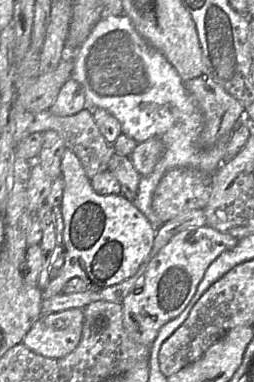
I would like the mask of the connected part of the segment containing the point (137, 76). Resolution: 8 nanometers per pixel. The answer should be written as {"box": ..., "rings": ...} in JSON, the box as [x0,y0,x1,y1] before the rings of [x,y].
{"box":[71,16,228,229],"rings":[[[109,16],[95,24],[76,53],[71,79],[83,87],[87,110],[107,110],[120,122],[122,134],[137,143],[158,138],[164,144],[162,158],[150,175],[141,177],[133,201],[154,228],[158,229],[162,223],[152,208],[153,194],[169,170],[189,168],[214,173],[225,161],[228,139],[220,140],[209,149],[197,146],[197,138],[204,126],[204,116],[197,101],[186,90],[174,67],[140,36],[128,16]]]}

